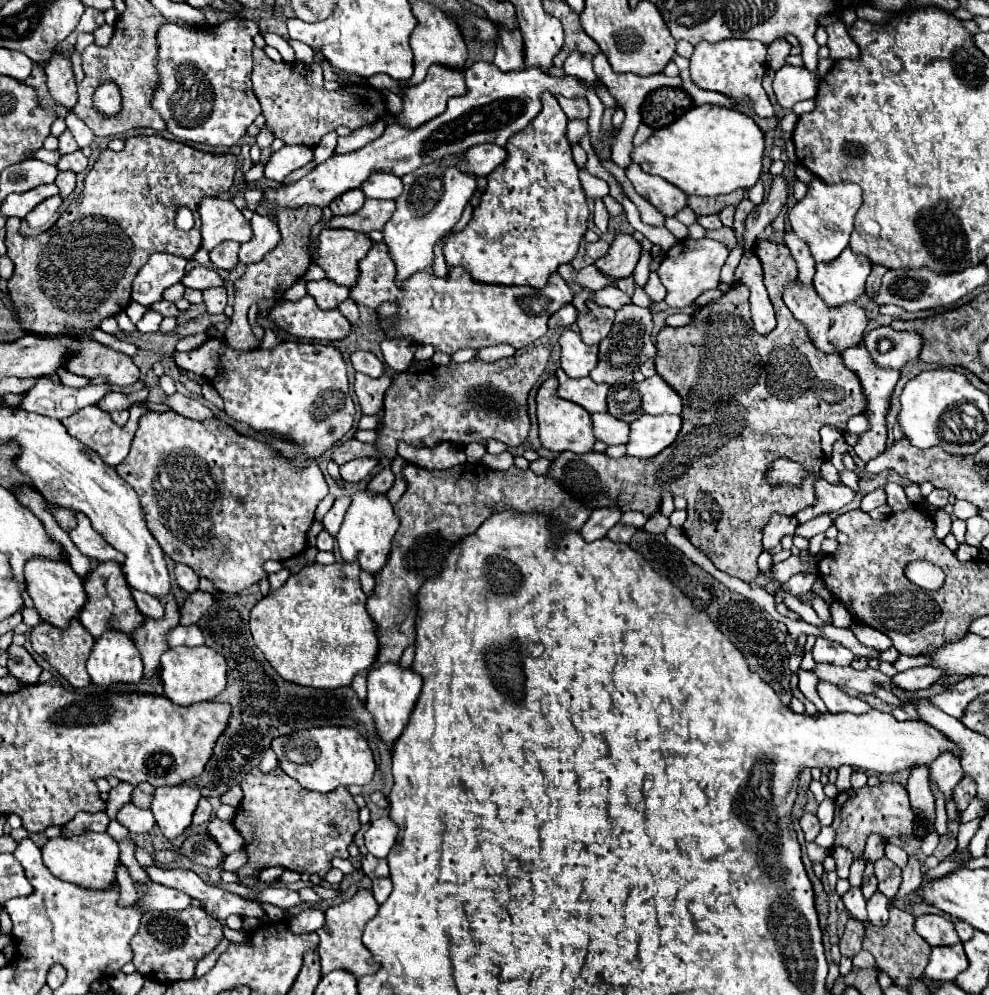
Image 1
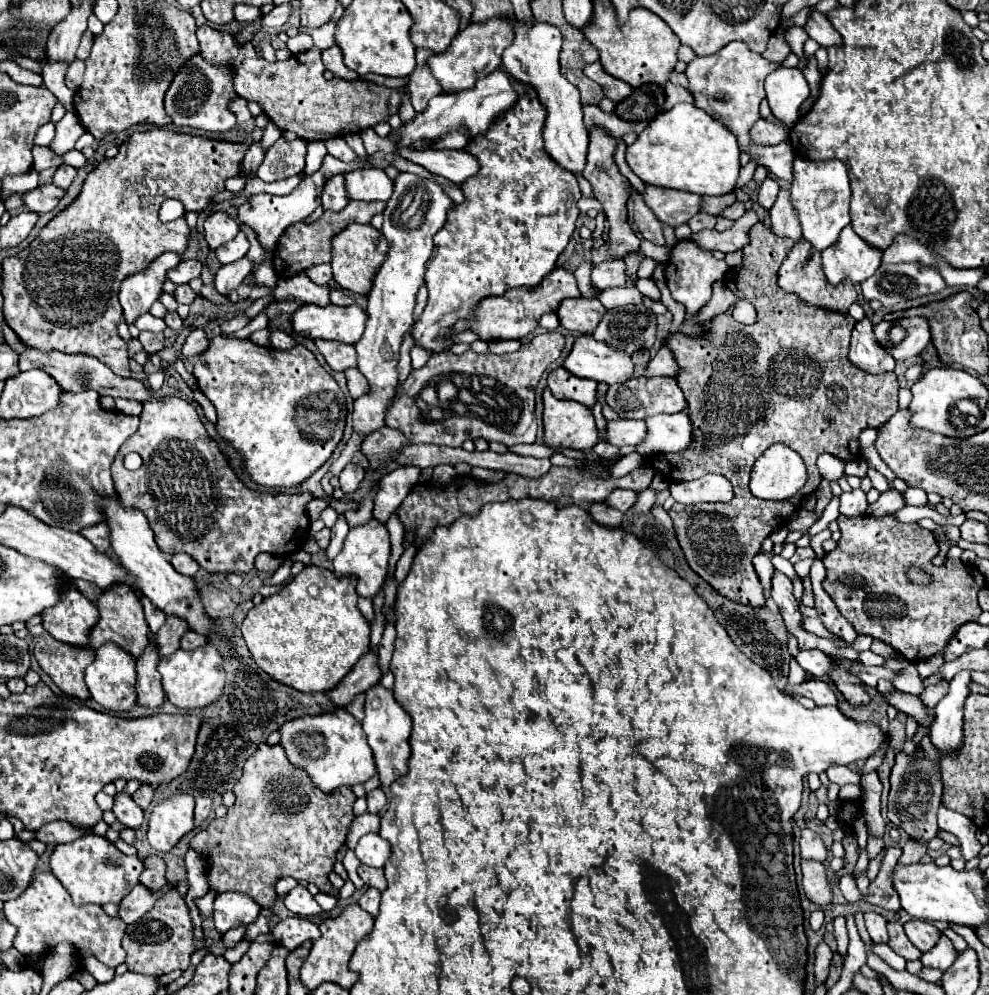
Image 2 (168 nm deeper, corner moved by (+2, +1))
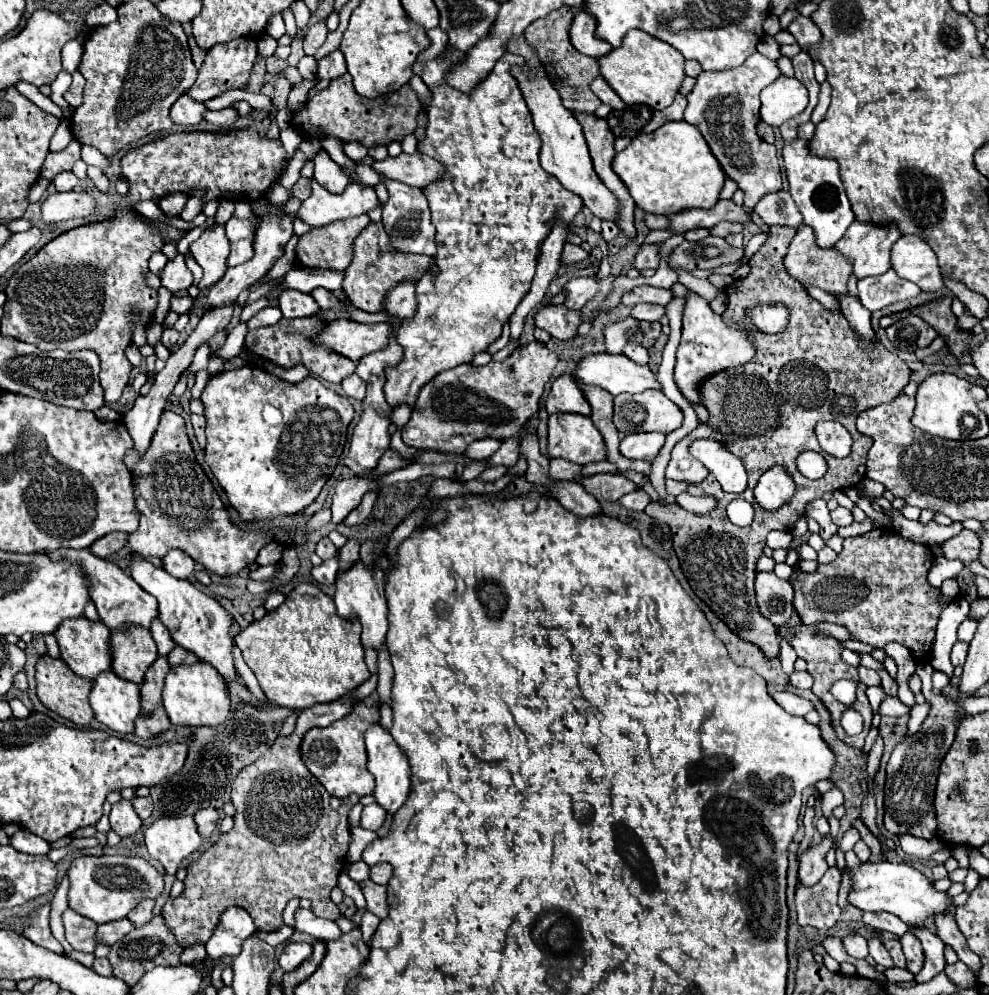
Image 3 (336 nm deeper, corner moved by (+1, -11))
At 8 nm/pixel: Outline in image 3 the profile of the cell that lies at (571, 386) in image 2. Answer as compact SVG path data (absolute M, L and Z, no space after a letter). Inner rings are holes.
M563 374L553 382L551 392L545 398L545 410L549 416L551 414L565 414L565 412L591 416L591 406L585 400L583 392L579 390L579 386L571 374Z

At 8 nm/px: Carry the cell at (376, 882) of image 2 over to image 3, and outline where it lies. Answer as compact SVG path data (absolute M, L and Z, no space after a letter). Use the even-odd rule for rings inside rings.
M371 880L363 882L363 894L367 900L367 910L373 912L379 918L385 918L389 914L389 904L387 904L387 888L381 884L375 884Z

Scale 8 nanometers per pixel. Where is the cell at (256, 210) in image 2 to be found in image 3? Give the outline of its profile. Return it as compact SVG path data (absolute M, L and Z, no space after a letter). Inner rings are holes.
M291 198L285 208L281 212L275 212L271 208L271 216L267 216L267 220L263 220L263 224L259 224L259 232L255 234L255 256L245 262L245 264L239 264L239 266L233 266L227 270L227 274L223 276L223 280L219 280L215 286L211 286L205 294L199 294L199 298L195 298L195 304L199 304L205 312L207 310L213 310L213 308L221 308L221 306L227 306L227 304L235 304L237 296L251 288L257 280L261 280L271 268L273 264L283 256L285 252L285 244L291 240L293 236L293 220L291 216L295 216L295 212L299 210L299 204L301 200L295 200Z

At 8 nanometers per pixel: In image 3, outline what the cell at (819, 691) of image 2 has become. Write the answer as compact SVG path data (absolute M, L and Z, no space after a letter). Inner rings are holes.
M773 692L771 698L791 716L805 716L809 710L813 710L813 704L809 700L803 700L791 692Z

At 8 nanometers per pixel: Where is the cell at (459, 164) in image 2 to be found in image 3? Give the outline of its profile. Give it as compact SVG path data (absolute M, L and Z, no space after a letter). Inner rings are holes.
M419 152L411 156L399 154L397 158L385 158L381 162L371 164L371 168L385 178L399 180L407 186L419 186L419 188L425 188L427 184L435 182L443 172L443 166L439 162Z

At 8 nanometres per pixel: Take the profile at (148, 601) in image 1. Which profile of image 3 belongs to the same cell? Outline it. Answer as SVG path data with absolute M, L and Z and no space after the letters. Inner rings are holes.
M153 620L153 624L151 624L151 634L153 634L153 640L155 640L161 656L167 656L167 654L175 648L175 642L171 640L169 630L163 626L163 622Z

